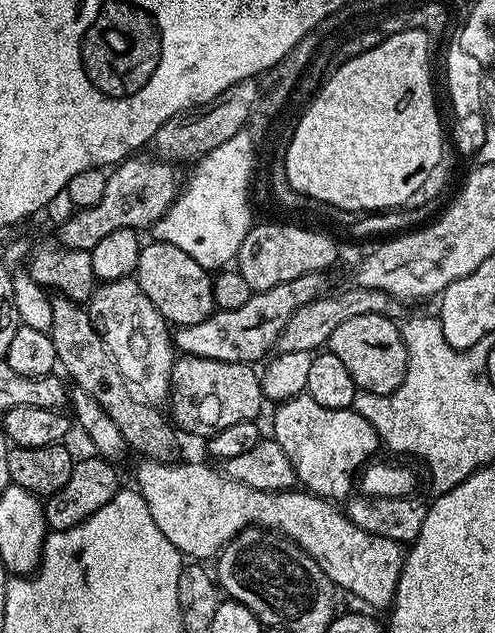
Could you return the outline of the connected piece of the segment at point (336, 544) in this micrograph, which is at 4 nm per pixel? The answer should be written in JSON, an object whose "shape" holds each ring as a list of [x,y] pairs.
{"shape":[[[149,459],[139,462],[138,470],[134,473],[138,480],[136,488],[148,503],[148,511],[152,511],[156,527],[164,531],[164,539],[168,539],[168,543],[172,543],[172,547],[176,547],[183,558],[193,559],[198,563],[209,562],[209,557],[210,560],[217,558],[222,548],[245,529],[268,529],[296,542],[341,592],[343,589],[344,592],[359,597],[364,604],[371,605],[366,606],[371,610],[385,610],[393,606],[396,587],[400,583],[400,575],[406,562],[403,542],[384,539],[384,535],[372,535],[372,531],[356,527],[356,523],[352,523],[352,519],[335,502],[298,487],[284,491],[256,491],[244,483],[236,483],[236,479],[227,477],[225,472],[218,470],[217,473],[210,465],[178,465],[179,463]]]}

